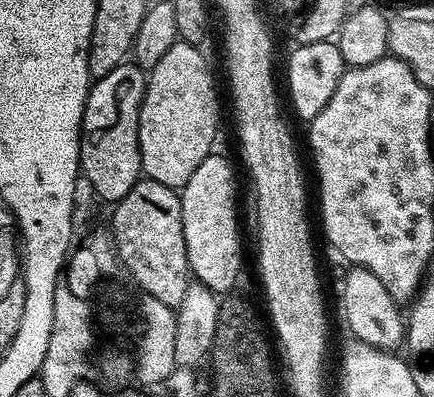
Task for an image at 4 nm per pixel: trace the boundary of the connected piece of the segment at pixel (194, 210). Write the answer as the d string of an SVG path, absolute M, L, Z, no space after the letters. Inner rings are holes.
M212 152L211 155L208 156L205 160L201 160L201 164L197 164L197 172L193 172L193 176L189 176L189 180L183 185L181 188L181 193L179 194L179 199L181 200L181 224L183 225L183 247L187 249L187 264L190 270L190 273L193 275L193 278L197 281L200 281L201 284L205 284L215 292L215 294L219 296L226 295L228 292L234 291L236 289L235 281L239 278L239 269L243 266L243 242L241 239L239 239L239 222L241 223L241 206L240 203L237 201L237 194L235 198L235 170L233 167L231 167L231 162L227 158L222 158L221 155L219 155L219 152Z

